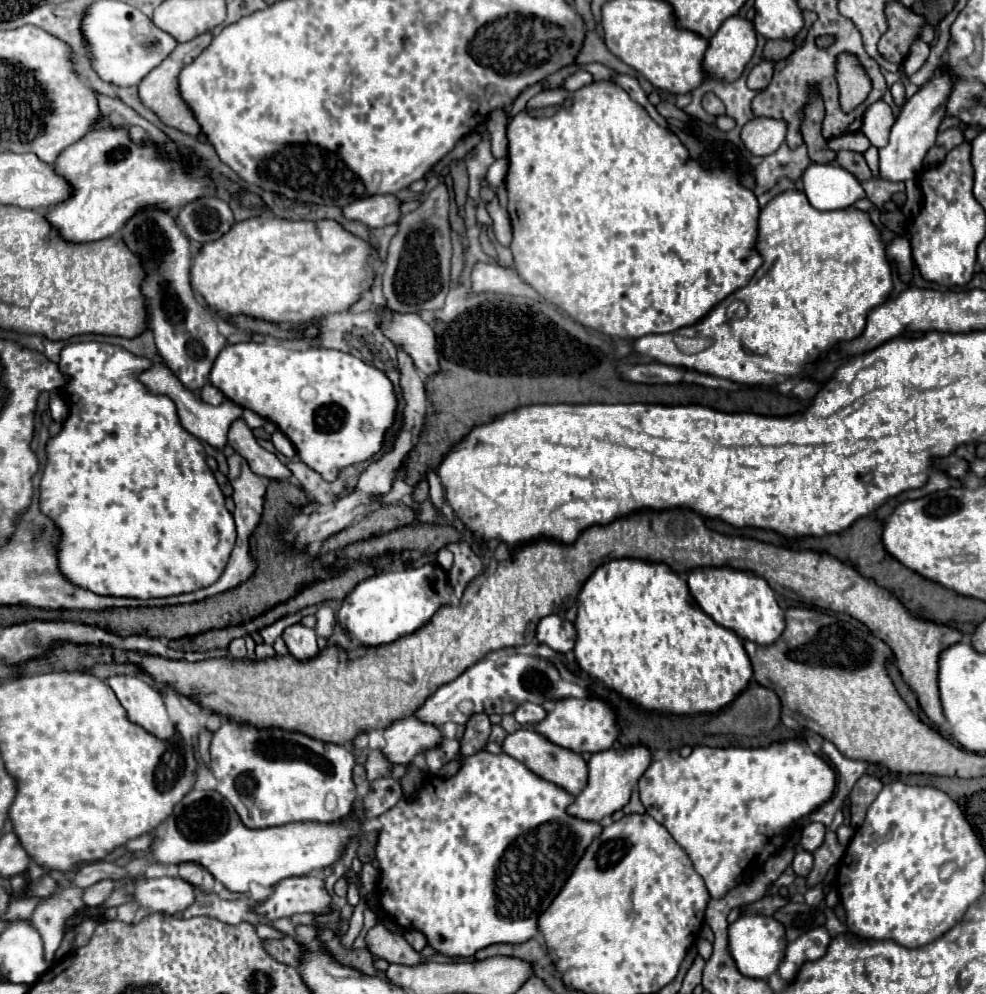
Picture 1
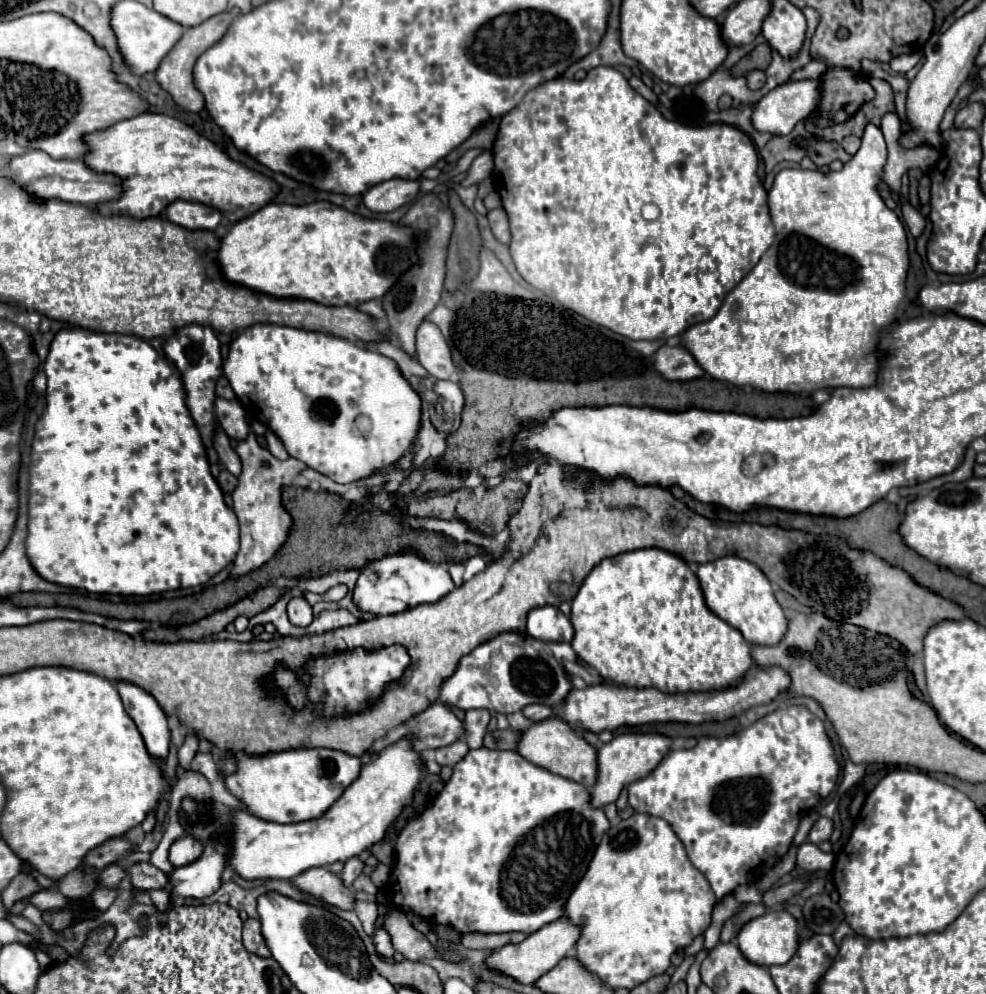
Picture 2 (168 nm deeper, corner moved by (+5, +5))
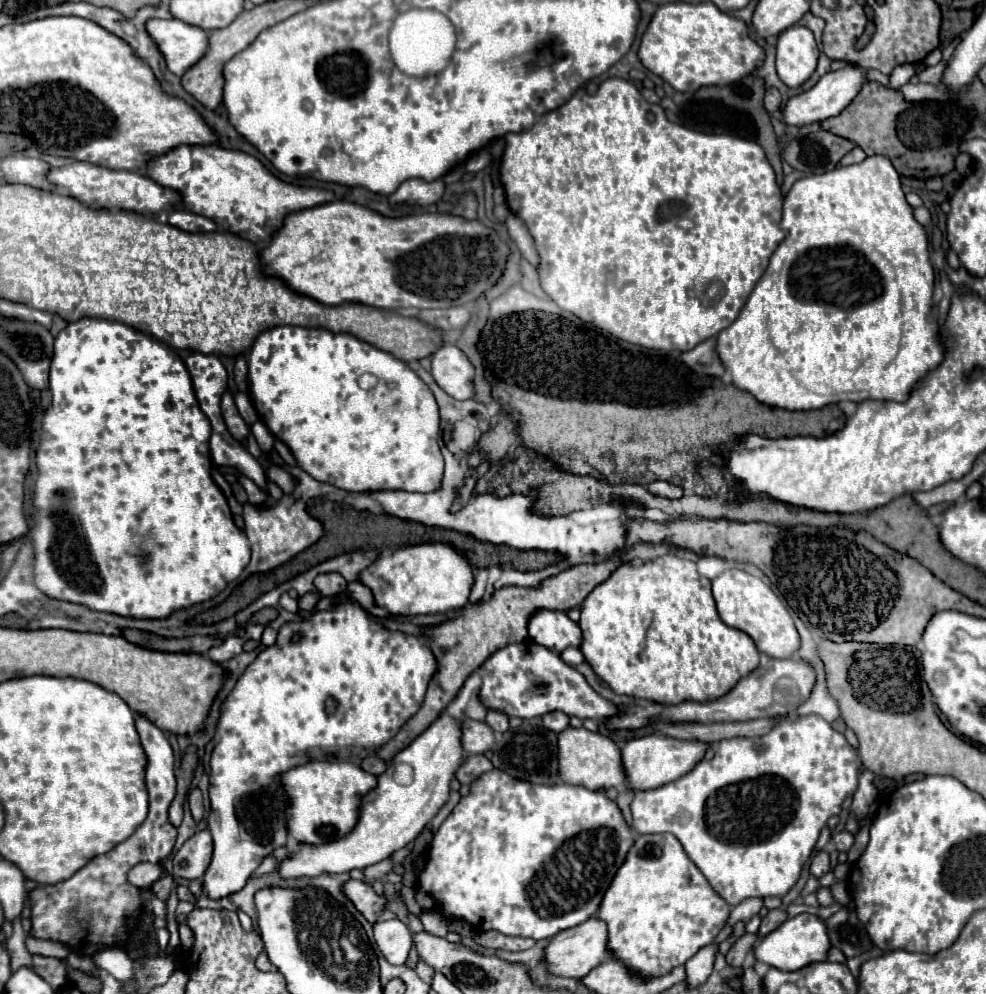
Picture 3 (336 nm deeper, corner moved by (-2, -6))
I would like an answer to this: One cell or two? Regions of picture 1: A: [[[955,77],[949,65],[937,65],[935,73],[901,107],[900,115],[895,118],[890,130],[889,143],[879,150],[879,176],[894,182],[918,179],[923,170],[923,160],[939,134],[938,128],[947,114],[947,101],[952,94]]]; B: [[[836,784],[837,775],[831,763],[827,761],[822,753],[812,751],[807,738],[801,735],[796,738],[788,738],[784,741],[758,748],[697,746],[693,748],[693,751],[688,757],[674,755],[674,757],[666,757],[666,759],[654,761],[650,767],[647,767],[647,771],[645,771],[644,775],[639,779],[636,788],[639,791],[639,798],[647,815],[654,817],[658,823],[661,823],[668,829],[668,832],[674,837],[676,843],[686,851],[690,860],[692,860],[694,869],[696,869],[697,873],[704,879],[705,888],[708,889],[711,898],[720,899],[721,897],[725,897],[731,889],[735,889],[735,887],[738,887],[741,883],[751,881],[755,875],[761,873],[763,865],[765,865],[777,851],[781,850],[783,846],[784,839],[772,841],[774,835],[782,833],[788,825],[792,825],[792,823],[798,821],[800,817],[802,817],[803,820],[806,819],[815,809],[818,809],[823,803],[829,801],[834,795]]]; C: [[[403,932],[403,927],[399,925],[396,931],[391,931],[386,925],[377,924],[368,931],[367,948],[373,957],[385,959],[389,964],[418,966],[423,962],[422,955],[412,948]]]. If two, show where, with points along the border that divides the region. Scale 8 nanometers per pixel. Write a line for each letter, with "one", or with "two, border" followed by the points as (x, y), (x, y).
A: one
B: one
C: one

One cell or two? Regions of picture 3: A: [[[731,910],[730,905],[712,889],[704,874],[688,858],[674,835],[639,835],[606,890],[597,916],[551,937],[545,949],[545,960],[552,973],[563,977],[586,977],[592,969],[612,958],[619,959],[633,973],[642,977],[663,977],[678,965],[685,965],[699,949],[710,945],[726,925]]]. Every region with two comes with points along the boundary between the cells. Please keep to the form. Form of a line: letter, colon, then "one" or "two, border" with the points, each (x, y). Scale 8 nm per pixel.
A: two, border (597, 915), (606, 925), (607, 947), (613, 957)

